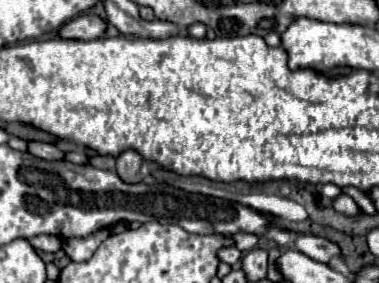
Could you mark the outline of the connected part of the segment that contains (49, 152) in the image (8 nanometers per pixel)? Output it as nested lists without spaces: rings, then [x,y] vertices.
[[[28,143],[28,151],[34,155],[34,157],[40,157],[40,159],[48,159],[48,161],[64,161],[64,153],[52,145],[52,143]]]

